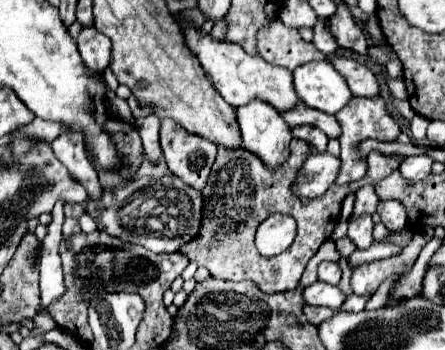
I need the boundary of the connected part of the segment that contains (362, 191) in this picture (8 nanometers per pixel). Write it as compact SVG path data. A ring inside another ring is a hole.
M371 184L359 188L359 190L357 190L355 208L353 208L353 216L373 214L375 208L377 208L377 202L379 202L379 196L377 196L377 192L375 192L375 188L373 188Z

